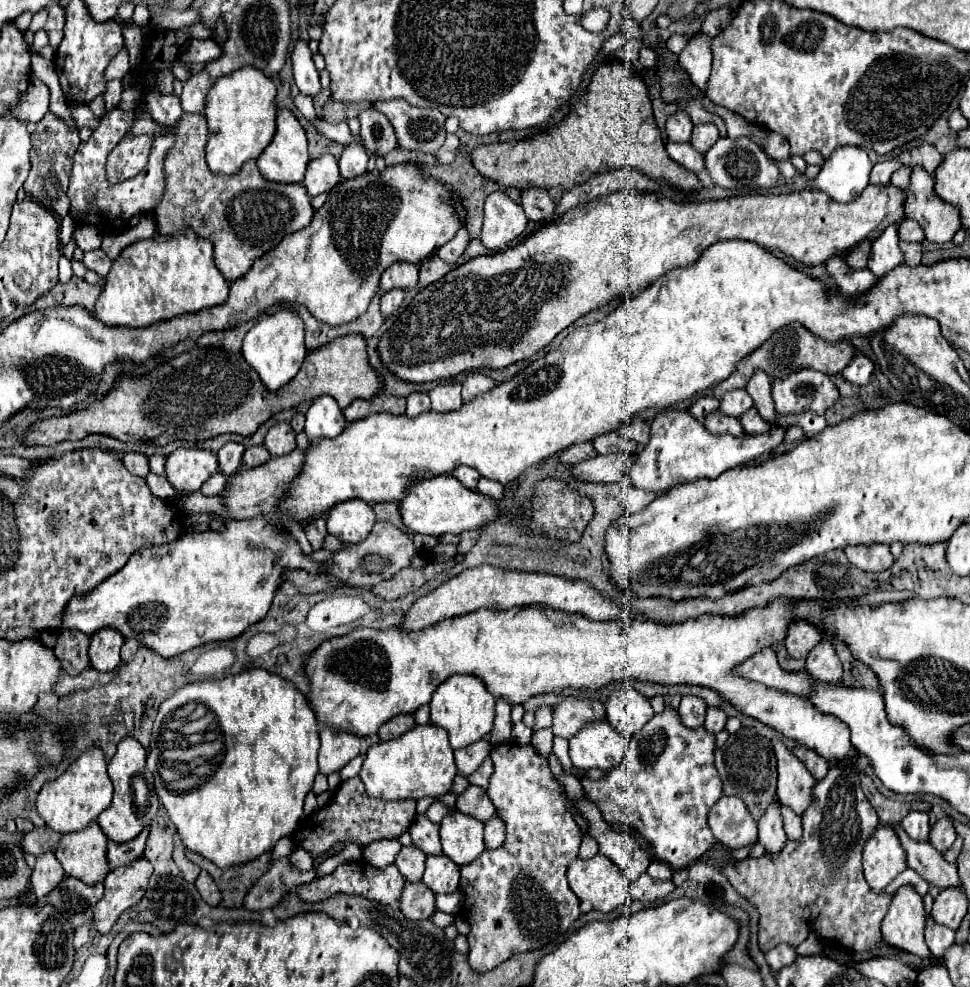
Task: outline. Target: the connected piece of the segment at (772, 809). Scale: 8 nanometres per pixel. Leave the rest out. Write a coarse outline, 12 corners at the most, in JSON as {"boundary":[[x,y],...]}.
{"boundary":[[774,800],[758,820],[758,840],[768,854],[786,842],[780,808]]}

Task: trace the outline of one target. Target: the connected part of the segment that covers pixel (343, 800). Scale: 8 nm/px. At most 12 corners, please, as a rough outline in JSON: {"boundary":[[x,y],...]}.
{"boundary":[[358,776],[294,832],[312,858],[398,838],[416,802],[372,800]]}

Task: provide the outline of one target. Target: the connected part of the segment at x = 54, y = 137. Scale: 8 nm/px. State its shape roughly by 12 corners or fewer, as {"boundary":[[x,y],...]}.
{"boundary":[[48,112],[24,190],[64,218],[78,130]]}

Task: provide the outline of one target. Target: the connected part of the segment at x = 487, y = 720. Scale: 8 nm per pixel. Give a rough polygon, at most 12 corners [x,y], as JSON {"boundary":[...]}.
{"boundary":[[452,676],[432,696],[432,724],[454,750],[484,738],[496,696],[476,676]]}

